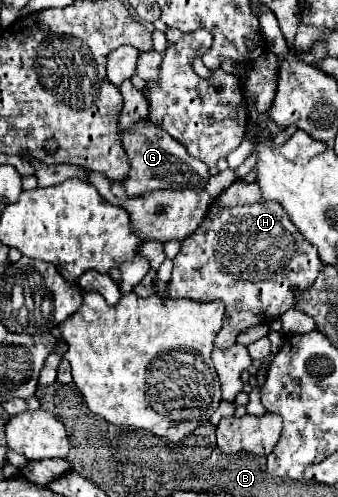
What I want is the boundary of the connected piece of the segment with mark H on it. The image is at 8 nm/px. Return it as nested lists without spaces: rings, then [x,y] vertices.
[[[232,182],[210,206],[202,226],[190,238],[182,240],[180,252],[174,258],[172,278],[168,282],[170,298],[192,298],[192,300],[222,300],[226,316],[222,330],[216,334],[216,348],[230,348],[236,342],[238,332],[256,326],[270,324],[290,310],[296,302],[296,290],[304,290],[314,282],[322,270],[322,260],[310,242],[302,238],[298,228],[290,222],[286,210],[278,202],[266,202],[260,194],[258,182]]]

